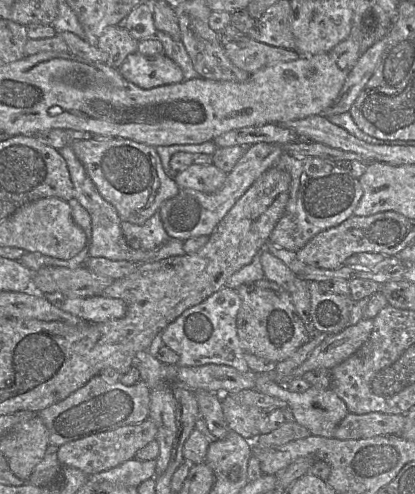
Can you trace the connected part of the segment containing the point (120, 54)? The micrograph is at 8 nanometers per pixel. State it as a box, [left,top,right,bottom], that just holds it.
[97,24,139,69]

